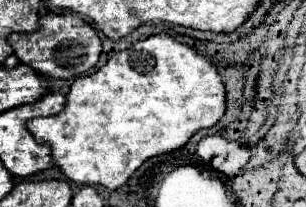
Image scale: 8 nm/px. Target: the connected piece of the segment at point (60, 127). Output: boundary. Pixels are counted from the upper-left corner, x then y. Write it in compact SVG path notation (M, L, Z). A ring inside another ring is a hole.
M155 34L135 42L129 50L111 56L99 72L77 78L67 94L65 112L61 112L61 116L29 120L29 132L35 136L37 144L51 146L55 164L69 180L117 190L145 160L175 152L183 148L195 132L215 126L225 114L225 108L225 84L217 66L195 48L177 42L167 34Z

